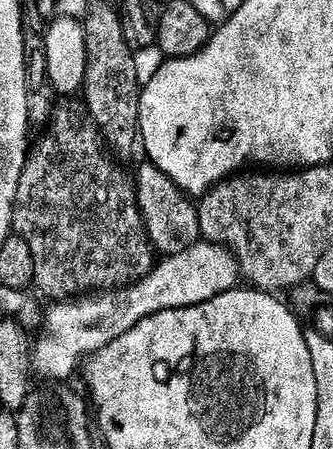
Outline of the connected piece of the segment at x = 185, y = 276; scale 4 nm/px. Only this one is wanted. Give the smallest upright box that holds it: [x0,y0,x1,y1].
[32,239,239,383]

